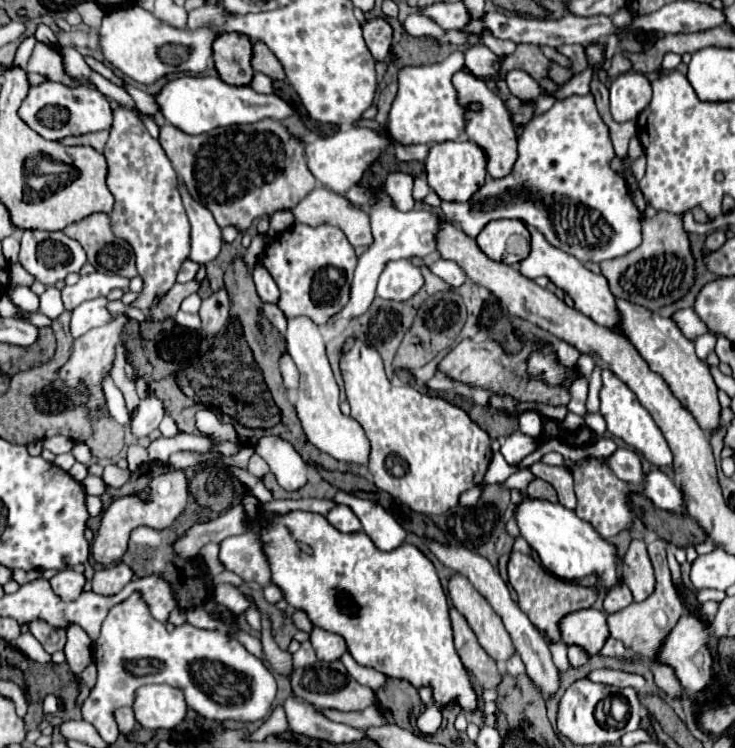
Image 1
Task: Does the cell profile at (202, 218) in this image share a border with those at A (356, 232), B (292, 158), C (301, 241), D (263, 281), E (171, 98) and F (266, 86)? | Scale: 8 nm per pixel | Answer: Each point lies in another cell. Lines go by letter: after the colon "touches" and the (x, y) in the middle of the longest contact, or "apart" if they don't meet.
A: apart
B: touches (200, 202)
C: apart
D: apart
E: apart
F: apart

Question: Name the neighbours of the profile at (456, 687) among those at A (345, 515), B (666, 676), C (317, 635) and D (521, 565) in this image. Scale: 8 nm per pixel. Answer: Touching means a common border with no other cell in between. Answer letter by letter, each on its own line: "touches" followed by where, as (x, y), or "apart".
A: touches (338, 529)
B: apart
C: touches (333, 632)
D: apart

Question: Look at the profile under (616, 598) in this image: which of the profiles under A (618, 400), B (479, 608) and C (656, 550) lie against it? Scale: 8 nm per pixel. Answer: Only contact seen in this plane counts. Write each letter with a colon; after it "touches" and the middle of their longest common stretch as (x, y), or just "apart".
A: apart
B: apart
C: touches (621, 610)

